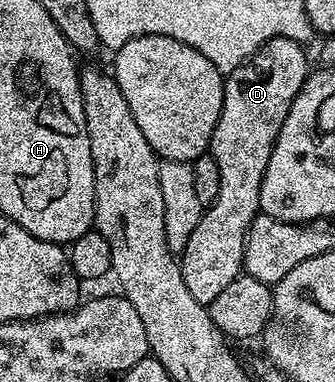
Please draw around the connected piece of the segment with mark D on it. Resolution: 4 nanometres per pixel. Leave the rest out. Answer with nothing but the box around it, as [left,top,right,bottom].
[179,37,309,307]

